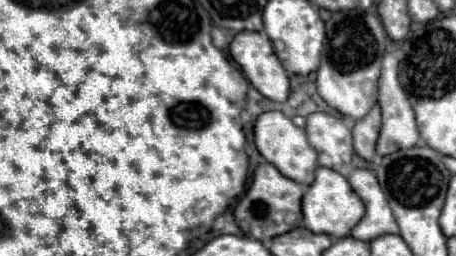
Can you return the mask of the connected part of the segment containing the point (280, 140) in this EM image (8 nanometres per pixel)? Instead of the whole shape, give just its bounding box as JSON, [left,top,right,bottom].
[255,112,317,186]

